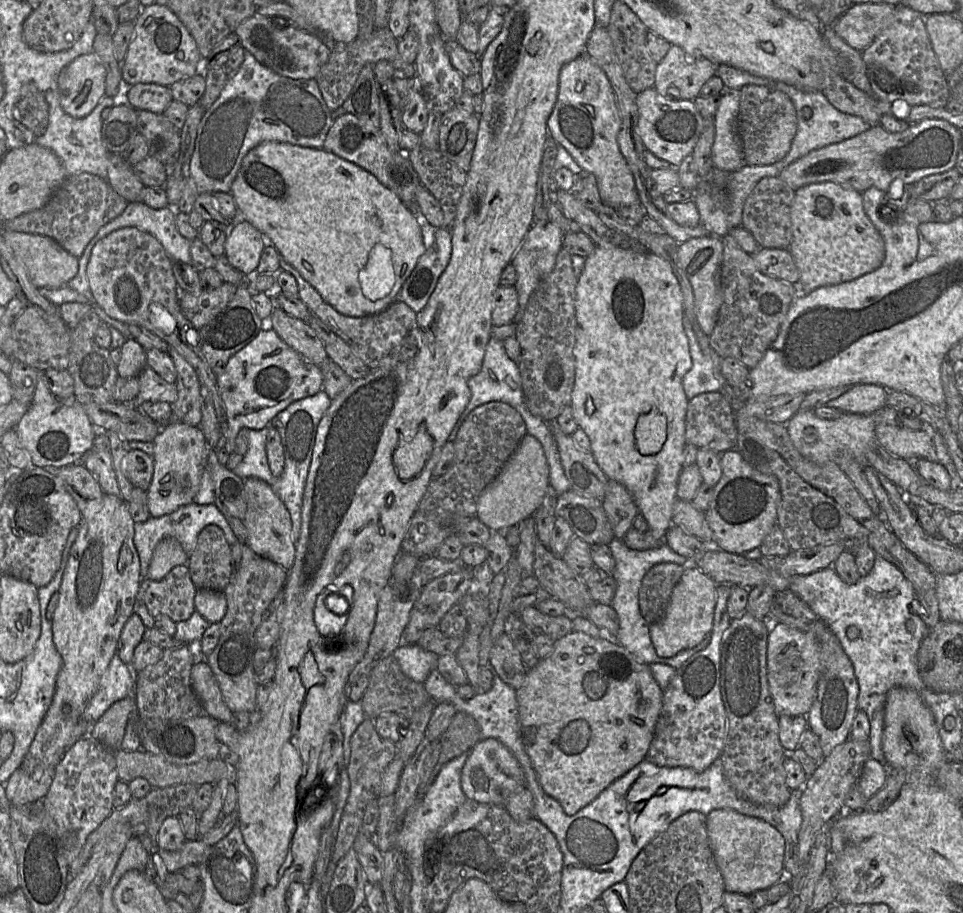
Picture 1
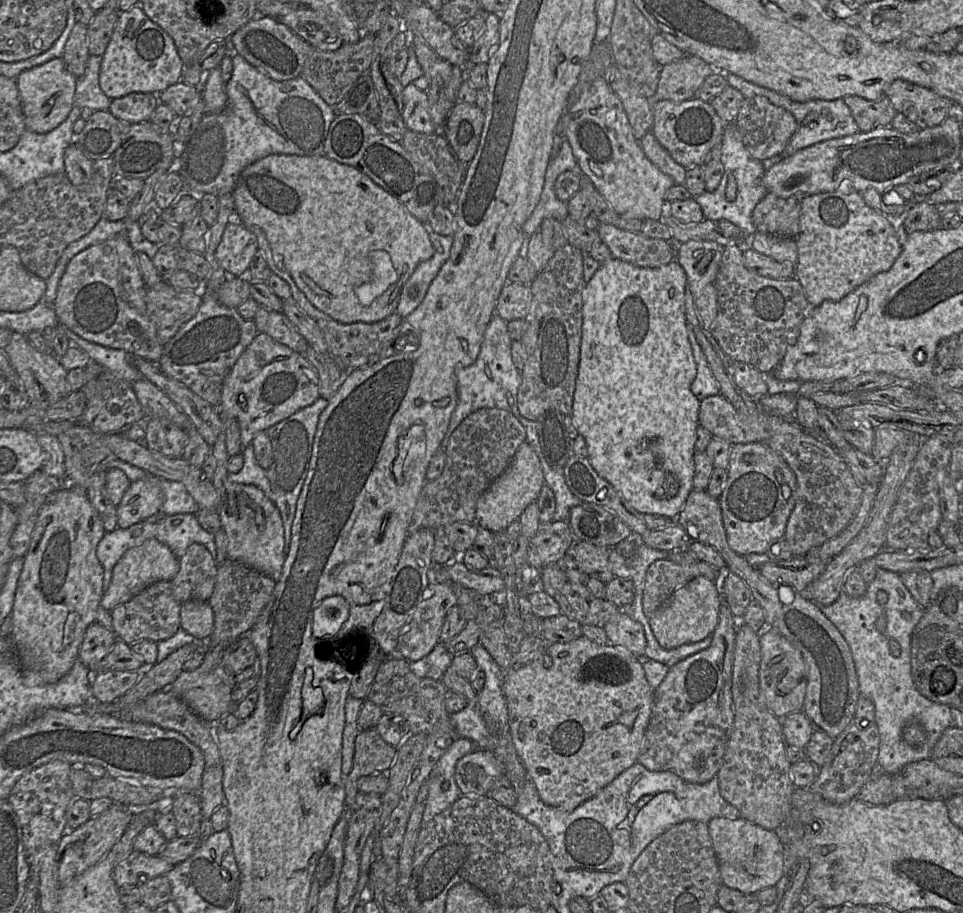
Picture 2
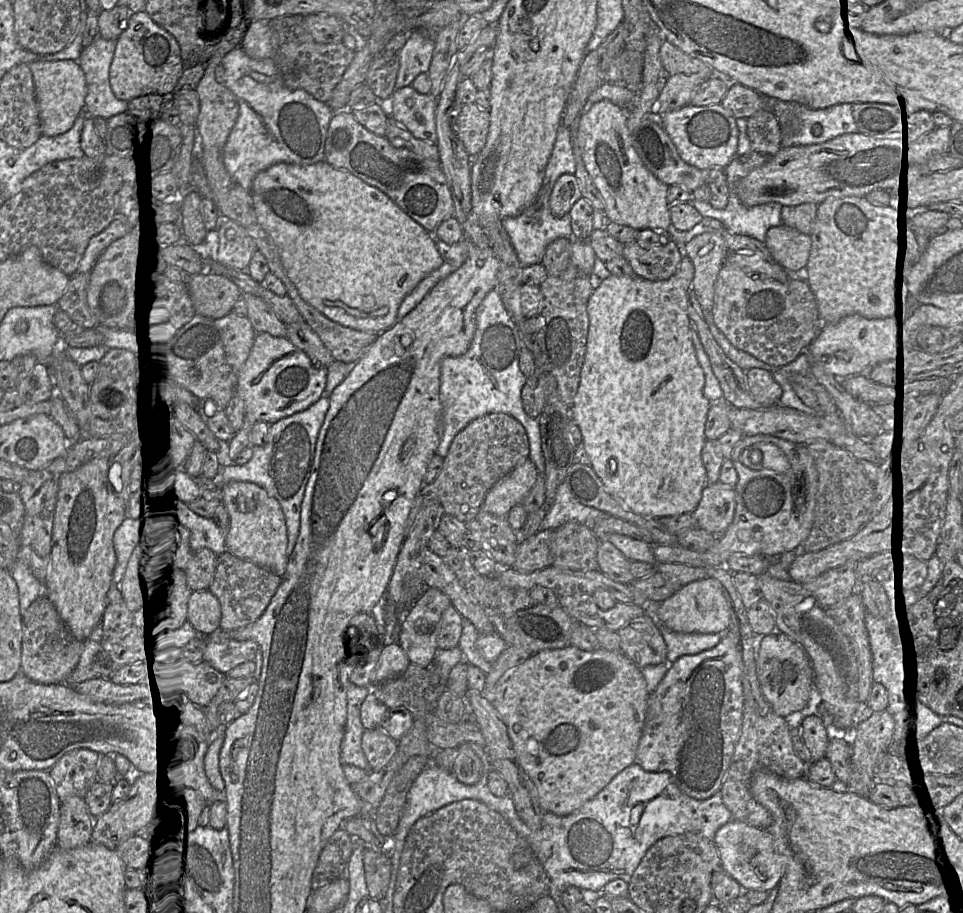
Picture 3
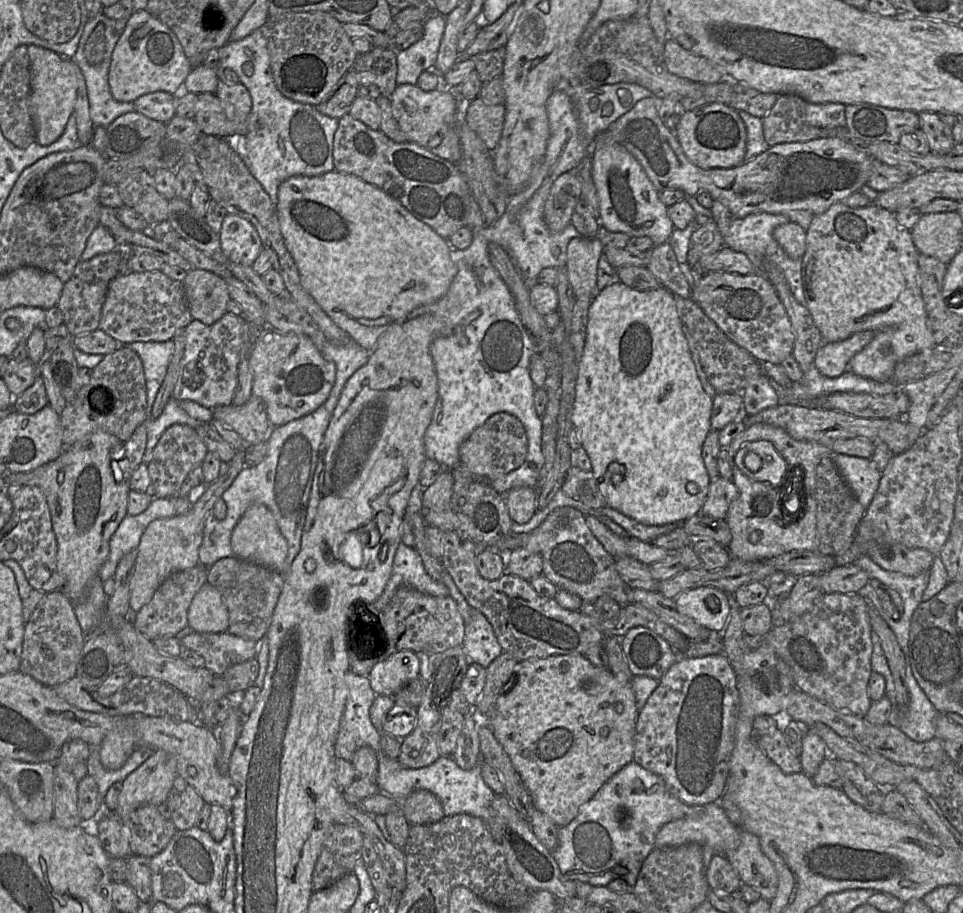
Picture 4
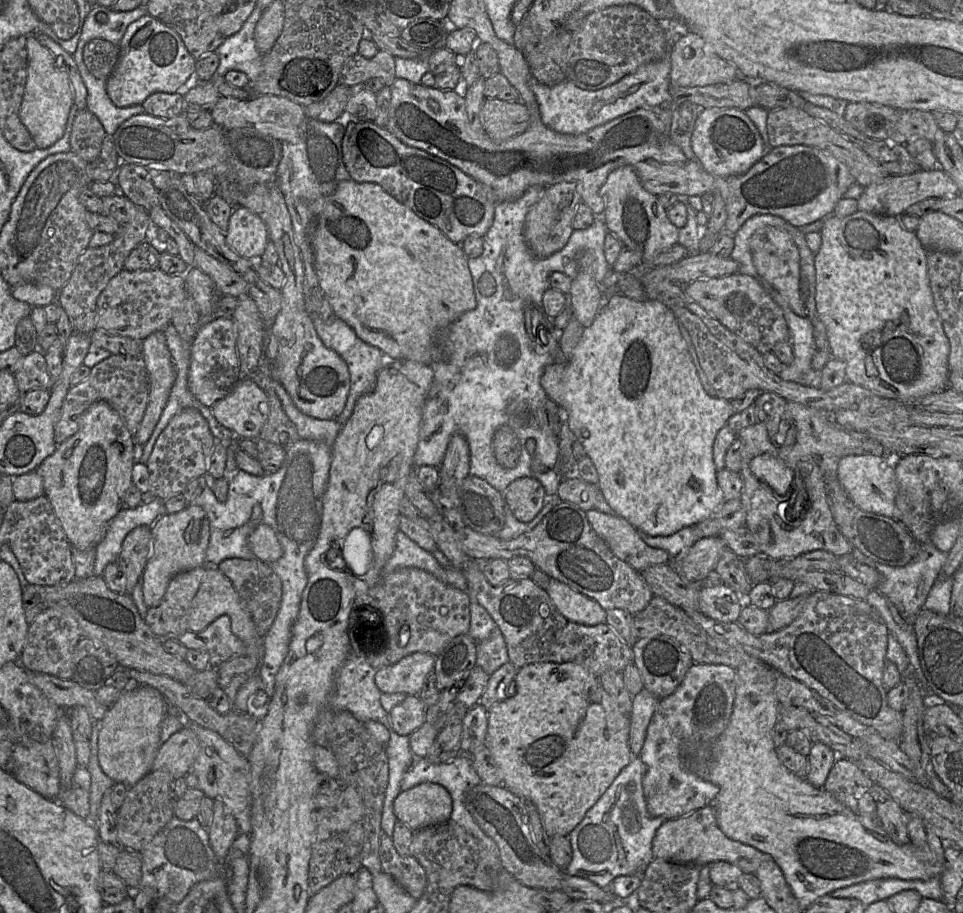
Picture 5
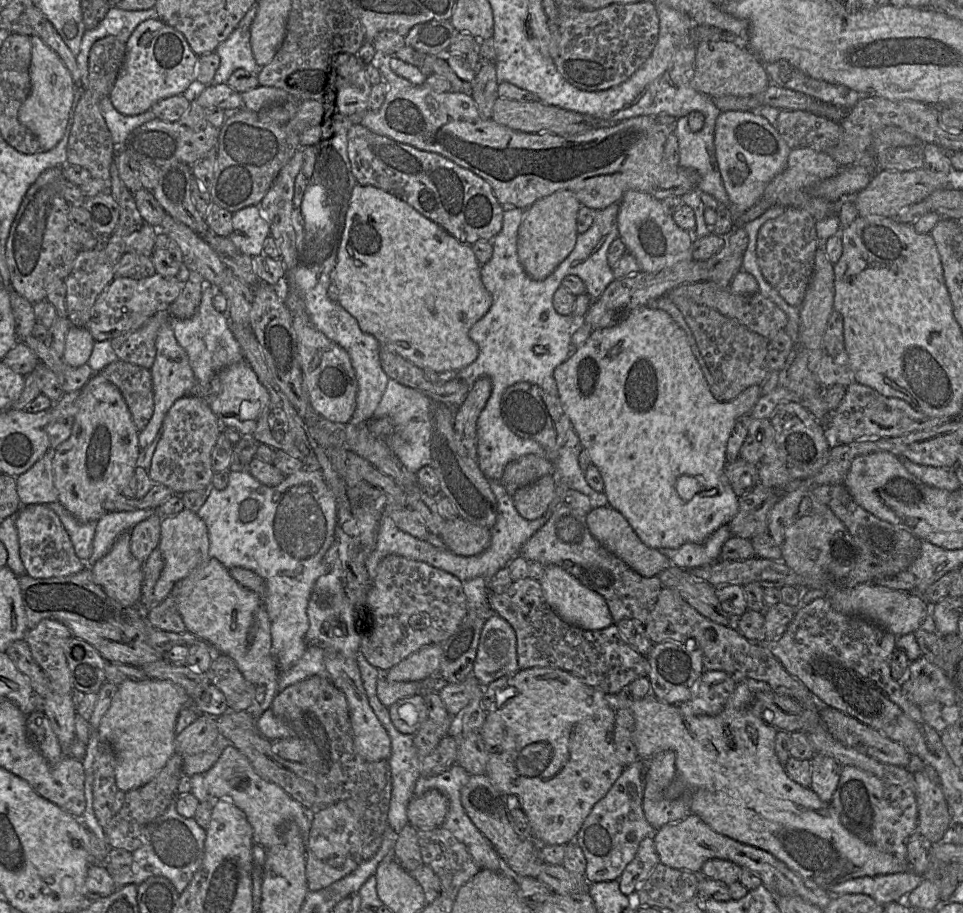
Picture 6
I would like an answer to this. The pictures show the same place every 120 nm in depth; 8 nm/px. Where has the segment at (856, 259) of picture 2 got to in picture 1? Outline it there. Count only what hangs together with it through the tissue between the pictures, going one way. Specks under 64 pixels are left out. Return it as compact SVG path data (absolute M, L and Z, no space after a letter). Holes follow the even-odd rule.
M833 182L800 187L791 207L791 224L789 251L800 273L800 293L857 279L884 261L884 240L865 213L862 194L852 188Z

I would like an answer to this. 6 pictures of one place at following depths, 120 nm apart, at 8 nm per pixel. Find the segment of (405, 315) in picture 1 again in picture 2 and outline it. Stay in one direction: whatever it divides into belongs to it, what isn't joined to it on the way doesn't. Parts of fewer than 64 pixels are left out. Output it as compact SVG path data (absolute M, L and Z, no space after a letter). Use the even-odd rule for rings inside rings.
M258 226L247 228L256 235L258 240L258 249L263 252L263 256L272 273L279 275L288 283L291 289L292 298L297 302L298 306L300 306L310 317L312 317L317 322L325 340L331 348L332 357L335 359L337 364L342 369L356 369L377 362L380 358L382 346L391 339L395 329L401 325L404 319L397 312L394 312L385 319L374 323L355 322L350 324L343 324L336 321L329 315L318 310L308 300L305 294L297 287L290 272L277 265L274 259L273 250L263 229Z

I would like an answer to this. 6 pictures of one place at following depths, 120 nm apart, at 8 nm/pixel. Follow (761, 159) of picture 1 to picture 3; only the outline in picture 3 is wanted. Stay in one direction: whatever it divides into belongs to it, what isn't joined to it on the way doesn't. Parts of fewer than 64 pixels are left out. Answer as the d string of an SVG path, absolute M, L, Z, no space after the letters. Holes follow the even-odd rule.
M767 108L747 118L747 135L753 151L773 156L780 149L781 129L777 117Z

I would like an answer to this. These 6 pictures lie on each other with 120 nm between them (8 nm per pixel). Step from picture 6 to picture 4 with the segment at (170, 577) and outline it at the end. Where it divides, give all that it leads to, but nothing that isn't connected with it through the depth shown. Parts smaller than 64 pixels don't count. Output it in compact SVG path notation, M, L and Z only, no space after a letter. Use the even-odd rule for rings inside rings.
M236 451L227 464L227 471L207 484L203 495L185 514L153 520L143 532L138 547L133 574L130 580L130 608L137 612L153 597L158 587L172 573L186 570L199 564L199 547L203 541L203 530L208 513L215 502L229 488L234 479L245 467L244 451Z

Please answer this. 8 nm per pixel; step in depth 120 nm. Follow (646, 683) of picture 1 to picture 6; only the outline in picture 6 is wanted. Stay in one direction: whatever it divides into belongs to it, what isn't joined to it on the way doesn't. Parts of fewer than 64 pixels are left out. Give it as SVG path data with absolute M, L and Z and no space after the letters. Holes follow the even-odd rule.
M557 668L520 669L509 677L508 684L515 688L514 695L509 699L504 692L498 694L496 709L487 713L481 729L488 752L486 776L498 791L518 798L536 843L566 845L574 842L594 805L608 793L626 767L616 756L612 701L601 690Z

